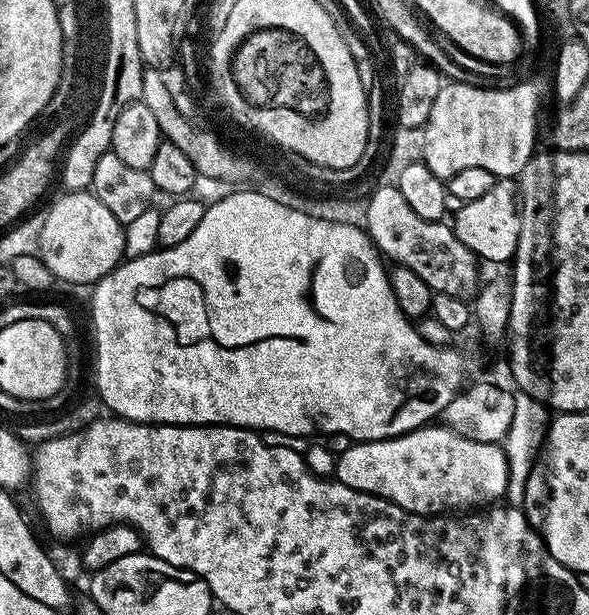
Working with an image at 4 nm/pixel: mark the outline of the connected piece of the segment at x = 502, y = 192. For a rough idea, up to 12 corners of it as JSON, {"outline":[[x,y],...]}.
{"outline":[[513,178],[494,179],[451,227],[482,261],[512,261],[521,229]]}

